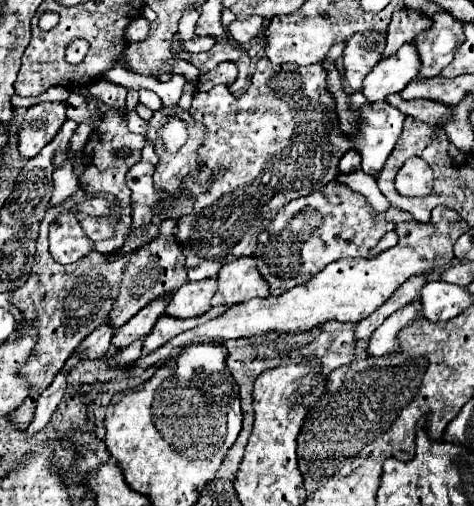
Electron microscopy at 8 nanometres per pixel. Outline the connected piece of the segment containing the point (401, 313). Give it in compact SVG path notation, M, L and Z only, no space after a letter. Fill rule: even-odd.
M412 304L400 308L394 312L390 318L384 320L384 324L370 336L368 340L368 356L392 356L400 352L400 342L398 342L398 332L414 322L418 316L418 308Z

